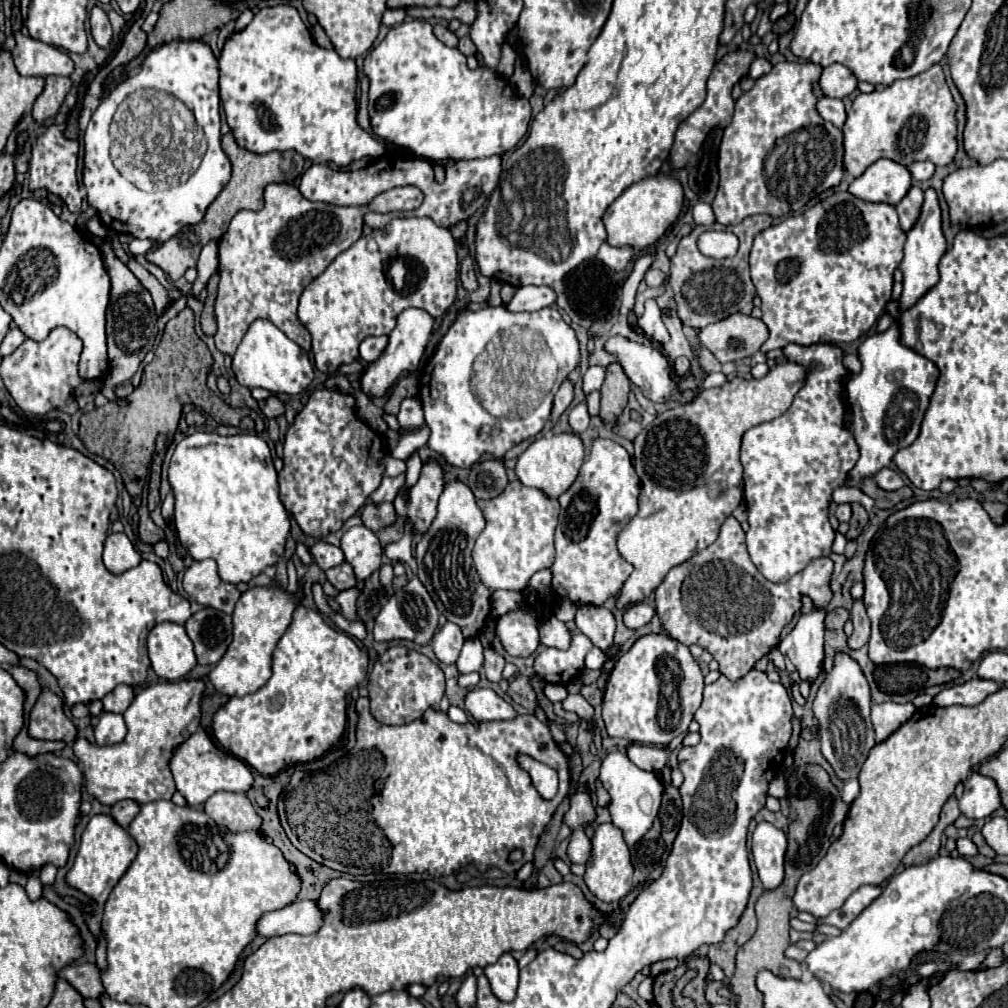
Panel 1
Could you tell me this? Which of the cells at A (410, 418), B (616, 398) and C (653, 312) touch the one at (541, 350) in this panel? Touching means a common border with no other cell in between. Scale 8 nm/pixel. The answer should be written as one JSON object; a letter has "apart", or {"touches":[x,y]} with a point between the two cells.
{"A":{"touches":[422,409]},"B":"apart","C":"apart"}

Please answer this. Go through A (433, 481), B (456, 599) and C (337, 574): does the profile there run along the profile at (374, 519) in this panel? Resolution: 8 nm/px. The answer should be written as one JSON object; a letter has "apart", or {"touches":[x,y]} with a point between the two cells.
{"A":{"touches":[394,509]},"B":"apart","C":"apart"}

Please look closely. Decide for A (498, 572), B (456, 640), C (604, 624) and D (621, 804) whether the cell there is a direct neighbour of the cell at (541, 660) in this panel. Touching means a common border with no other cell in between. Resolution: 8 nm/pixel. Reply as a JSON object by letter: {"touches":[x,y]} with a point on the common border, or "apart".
{"A":"apart","B":"apart","C":{"touches":[587,637]},"D":"apart"}

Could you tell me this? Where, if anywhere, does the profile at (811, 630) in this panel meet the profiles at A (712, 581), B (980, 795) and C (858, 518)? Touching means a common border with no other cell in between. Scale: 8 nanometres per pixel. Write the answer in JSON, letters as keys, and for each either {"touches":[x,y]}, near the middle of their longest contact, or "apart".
{"A":{"touches":[812,600]},"B":"apart","C":"apart"}

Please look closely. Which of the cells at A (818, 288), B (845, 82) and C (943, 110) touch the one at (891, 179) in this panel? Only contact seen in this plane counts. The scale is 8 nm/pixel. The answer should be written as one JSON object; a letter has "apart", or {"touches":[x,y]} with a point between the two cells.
{"A":{"touches":[869,201]},"B":"apart","C":{"touches":[877,160]}}

